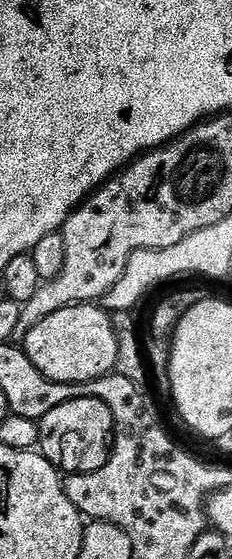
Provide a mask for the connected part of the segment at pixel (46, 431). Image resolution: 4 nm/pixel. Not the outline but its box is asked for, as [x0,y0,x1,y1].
[39,395,115,474]

